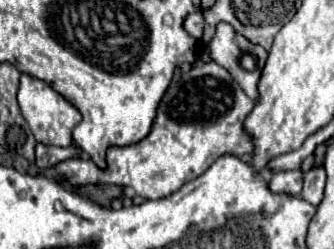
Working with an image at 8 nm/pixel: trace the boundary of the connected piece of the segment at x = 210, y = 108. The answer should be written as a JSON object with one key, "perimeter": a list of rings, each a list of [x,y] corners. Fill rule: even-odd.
{"perimeter":[[[216,62],[196,64],[172,84],[152,126],[152,132],[138,144],[108,148],[108,168],[100,170],[92,160],[64,160],[48,170],[52,178],[66,176],[72,186],[82,184],[122,184],[124,198],[142,196],[146,200],[164,198],[176,192],[184,182],[198,178],[212,162],[224,154],[248,156],[254,152],[252,136],[244,132],[244,118],[256,102],[236,86],[228,70]]]}

